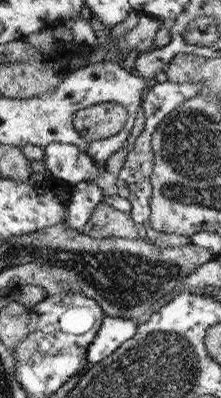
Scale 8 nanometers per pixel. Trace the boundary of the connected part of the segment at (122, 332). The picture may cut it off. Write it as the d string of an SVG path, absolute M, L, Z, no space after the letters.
M105 316L101 329L91 343L89 361L98 363L115 353L125 341L138 333L138 328L137 320Z

